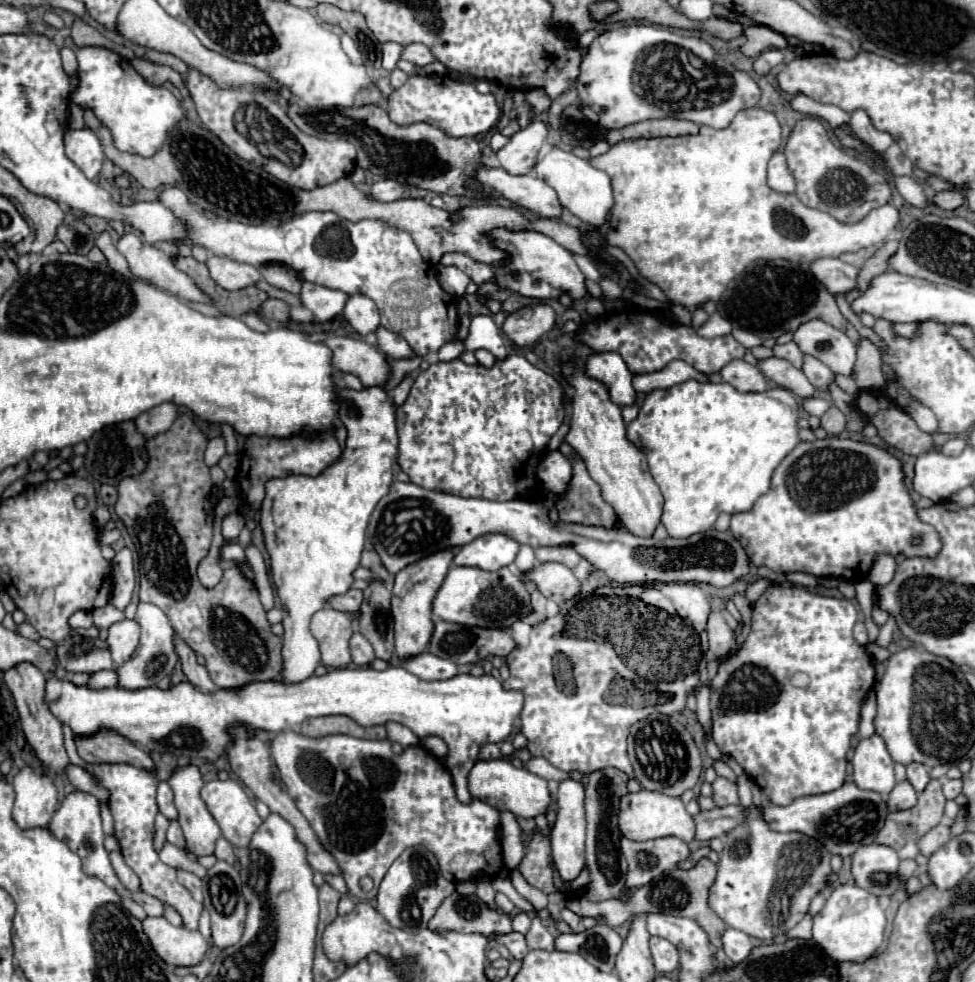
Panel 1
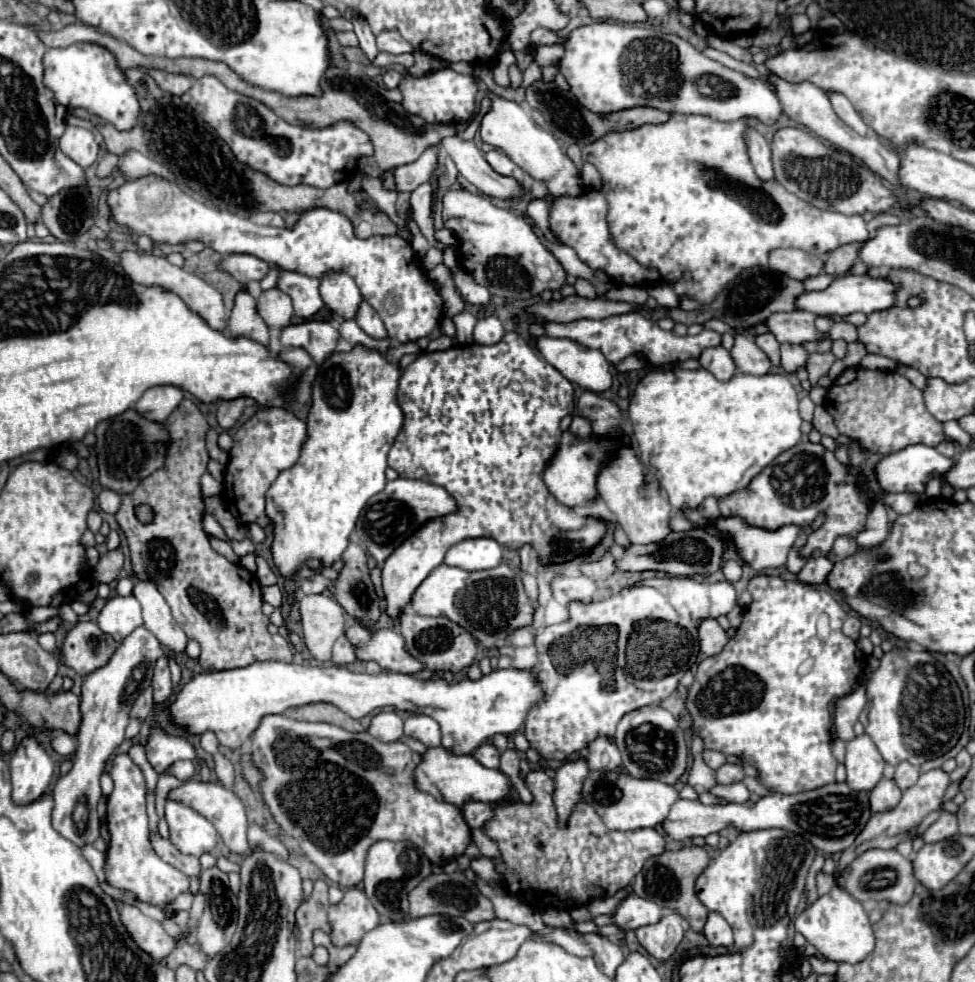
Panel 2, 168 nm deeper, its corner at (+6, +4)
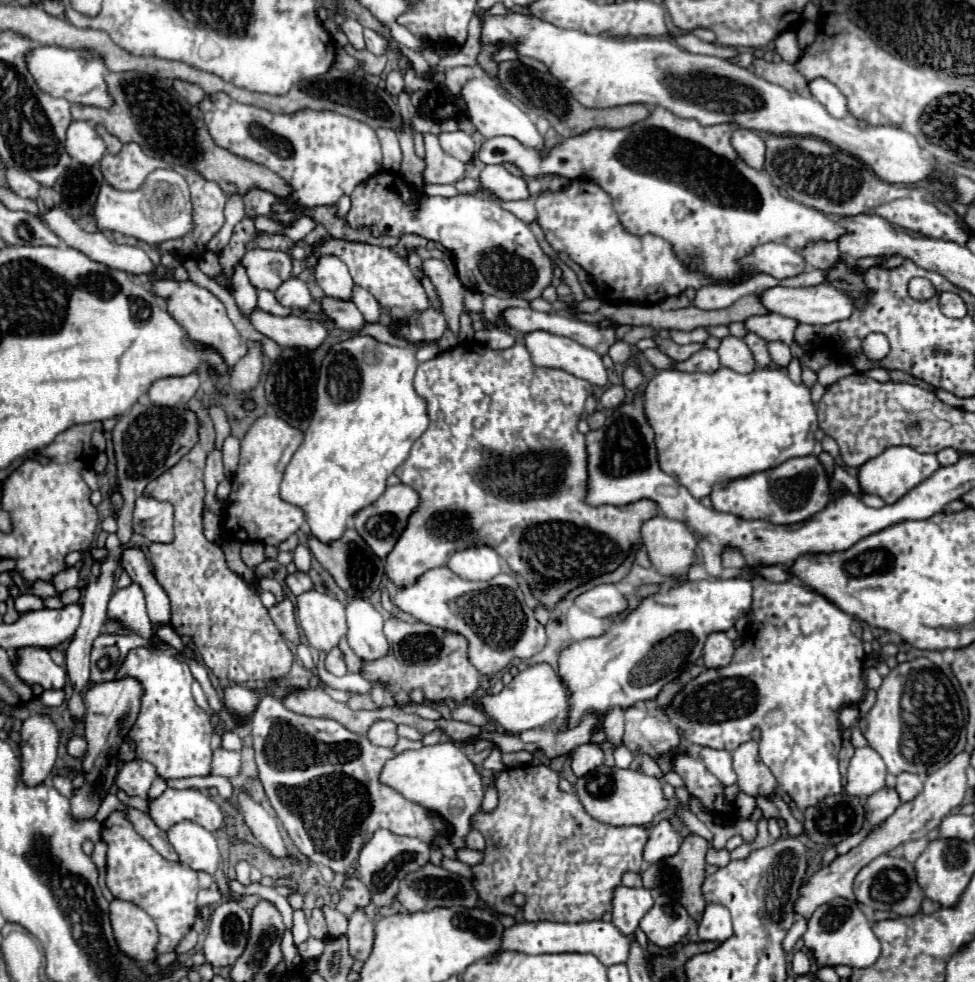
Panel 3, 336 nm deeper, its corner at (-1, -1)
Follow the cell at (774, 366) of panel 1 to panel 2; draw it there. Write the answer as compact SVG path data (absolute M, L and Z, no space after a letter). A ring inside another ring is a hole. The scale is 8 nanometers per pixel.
M743 333L735 335L735 345L729 351L731 359L741 373L749 375L765 375L771 369L769 359L765 359L765 353L753 343L753 339L745 337Z

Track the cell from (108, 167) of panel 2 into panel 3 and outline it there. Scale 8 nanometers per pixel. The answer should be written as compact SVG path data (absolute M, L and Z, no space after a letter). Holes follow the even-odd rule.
M96 126L96 132L100 134L100 138L104 140L104 144L106 144L106 148L108 148L108 152L112 152L112 154L116 154L116 152L120 152L120 148L122 148L122 142L118 140L118 138L114 138L114 136L110 136L102 126Z

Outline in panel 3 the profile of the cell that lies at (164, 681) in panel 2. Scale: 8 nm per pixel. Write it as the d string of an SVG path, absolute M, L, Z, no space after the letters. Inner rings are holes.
M160 642L160 650L152 652L148 648L136 648L132 650L124 664L118 670L118 678L120 676L134 676L142 682L144 686L144 696L142 696L142 710L138 714L136 724L132 726L132 730L128 732L128 738L136 744L136 756L150 764L154 764L156 772L160 778L170 780L170 778L188 778L188 776L206 776L210 774L210 758L212 758L212 750L210 750L210 738L212 738L212 726L210 726L210 718L208 714L194 702L192 696L192 674L188 670L188 666L176 658L176 652L172 646Z

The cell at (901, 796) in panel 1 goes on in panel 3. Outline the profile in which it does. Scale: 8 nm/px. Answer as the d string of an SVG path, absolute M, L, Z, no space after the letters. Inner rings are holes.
M882 788L880 792L874 792L872 796L868 796L864 808L866 808L866 820L872 826L878 826L880 822L884 822L888 816L892 816L892 812L896 812L896 808L900 806L900 796L894 788Z

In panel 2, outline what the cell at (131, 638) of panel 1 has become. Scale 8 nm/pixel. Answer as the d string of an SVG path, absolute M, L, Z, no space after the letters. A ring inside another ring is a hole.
M133 595L109 597L97 617L97 625L103 633L111 635L113 639L117 639L117 643L121 643L133 629L143 625L139 601Z

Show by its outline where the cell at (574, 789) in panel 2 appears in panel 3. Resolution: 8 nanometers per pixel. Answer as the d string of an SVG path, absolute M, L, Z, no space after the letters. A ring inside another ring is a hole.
M582 744L576 748L572 756L572 772L576 774L576 778L582 778L594 768L602 766L602 762L604 762L604 752L596 744Z

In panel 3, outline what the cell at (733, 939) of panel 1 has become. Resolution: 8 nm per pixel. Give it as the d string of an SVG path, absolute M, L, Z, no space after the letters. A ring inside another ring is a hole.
M708 904L704 910L704 916L700 920L698 936L700 940L710 940L710 942L724 942L734 934L732 930L732 920L728 908L720 904Z

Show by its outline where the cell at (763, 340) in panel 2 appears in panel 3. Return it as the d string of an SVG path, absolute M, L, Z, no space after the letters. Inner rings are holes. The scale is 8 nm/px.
M748 332L748 334L744 336L744 342L750 346L750 350L752 350L754 360L756 360L756 364L758 364L758 366L766 368L766 366L770 366L770 364L772 364L772 358L768 356L768 342L766 342L764 338L756 336L754 332Z

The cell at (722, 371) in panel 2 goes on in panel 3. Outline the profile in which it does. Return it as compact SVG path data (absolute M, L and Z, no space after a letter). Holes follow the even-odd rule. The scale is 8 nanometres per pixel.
M710 348L698 350L686 362L676 362L676 370L680 370L680 372L706 372L706 374L712 374L718 368L720 368L718 352L710 350Z

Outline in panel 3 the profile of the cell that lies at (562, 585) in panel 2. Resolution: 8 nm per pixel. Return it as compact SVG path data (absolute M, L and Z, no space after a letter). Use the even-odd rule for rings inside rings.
M598 584L592 590L582 592L574 600L574 604L580 610L590 612L590 614L600 616L600 618L614 616L614 614L620 614L622 610L626 610L626 600L614 584Z

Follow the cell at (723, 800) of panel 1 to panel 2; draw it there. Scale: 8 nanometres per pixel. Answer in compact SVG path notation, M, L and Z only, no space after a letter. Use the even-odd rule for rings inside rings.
M725 763L717 769L717 781L721 785L729 785L729 783L737 783L743 781L745 773L743 773L743 765L739 763Z

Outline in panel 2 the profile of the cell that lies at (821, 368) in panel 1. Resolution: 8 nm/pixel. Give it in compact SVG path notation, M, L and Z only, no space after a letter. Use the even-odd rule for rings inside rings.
M781 343L781 367L787 373L797 371L799 367L805 367L807 357L809 357L809 353L803 347L789 345L789 343Z

